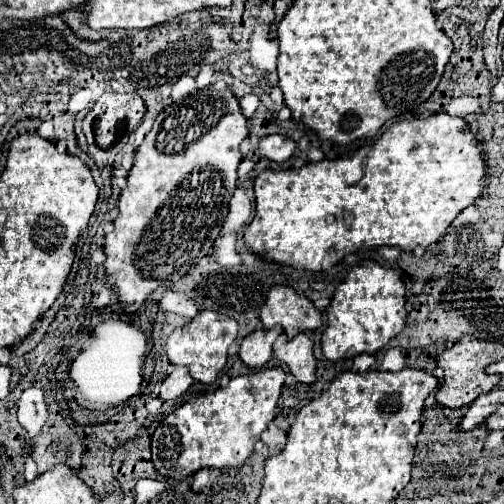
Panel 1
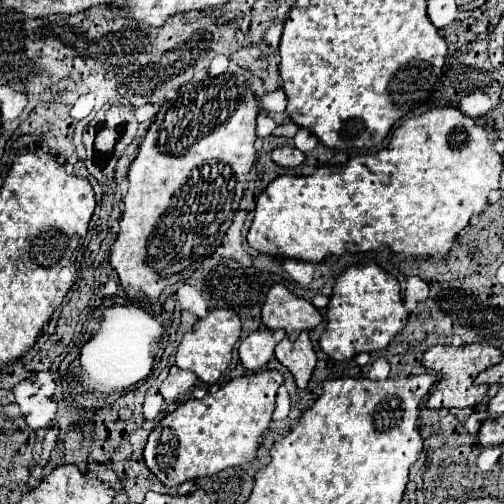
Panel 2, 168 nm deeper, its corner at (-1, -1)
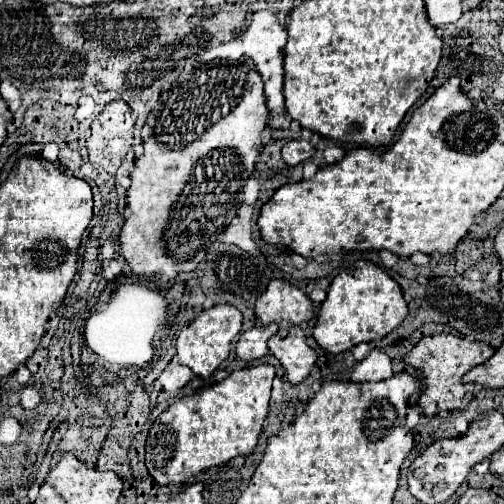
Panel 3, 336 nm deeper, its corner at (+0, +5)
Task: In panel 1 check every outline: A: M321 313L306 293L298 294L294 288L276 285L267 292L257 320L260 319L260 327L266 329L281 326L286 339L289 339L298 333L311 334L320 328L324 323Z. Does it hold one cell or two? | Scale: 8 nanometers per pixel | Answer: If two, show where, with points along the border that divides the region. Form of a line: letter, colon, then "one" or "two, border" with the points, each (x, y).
A: one

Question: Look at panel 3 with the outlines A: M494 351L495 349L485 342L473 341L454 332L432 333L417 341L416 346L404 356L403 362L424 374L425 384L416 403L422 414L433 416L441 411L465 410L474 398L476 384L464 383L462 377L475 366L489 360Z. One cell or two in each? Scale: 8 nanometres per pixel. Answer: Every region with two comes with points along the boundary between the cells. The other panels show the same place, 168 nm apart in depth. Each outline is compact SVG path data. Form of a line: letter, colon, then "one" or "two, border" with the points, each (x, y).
A: one

